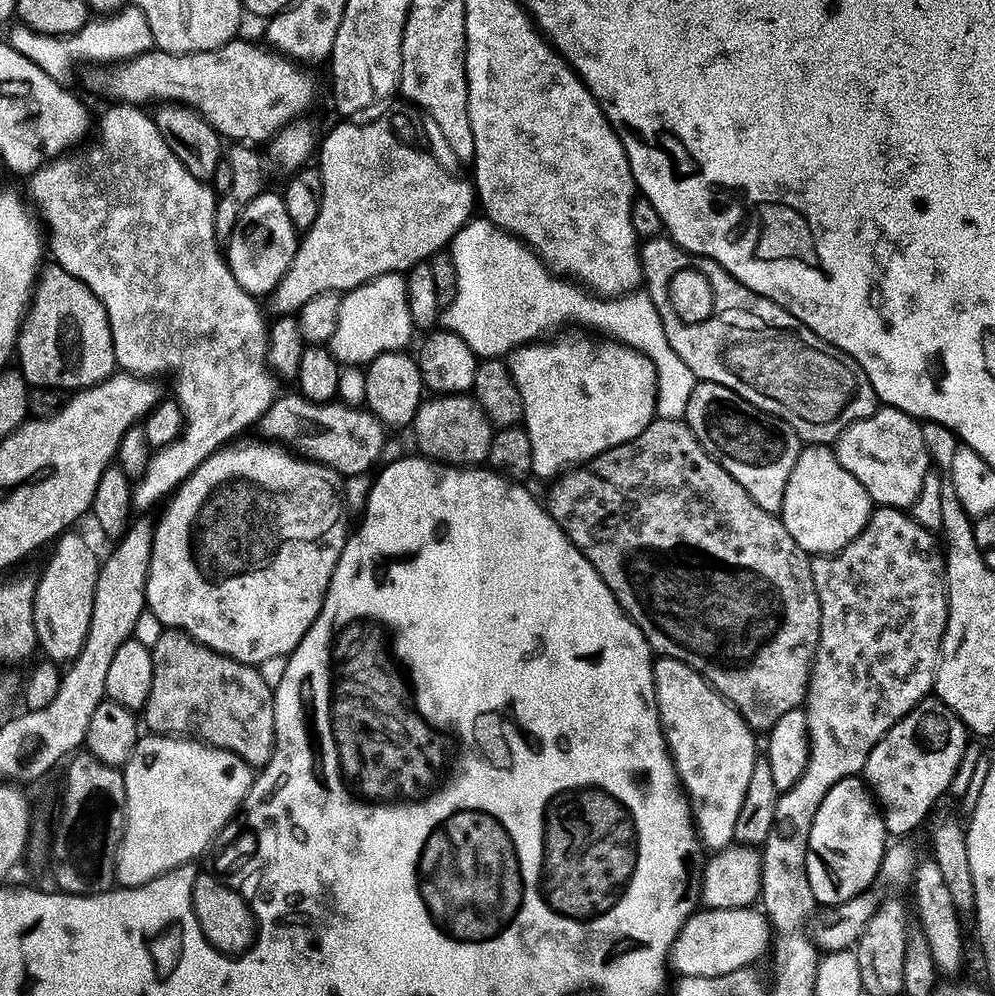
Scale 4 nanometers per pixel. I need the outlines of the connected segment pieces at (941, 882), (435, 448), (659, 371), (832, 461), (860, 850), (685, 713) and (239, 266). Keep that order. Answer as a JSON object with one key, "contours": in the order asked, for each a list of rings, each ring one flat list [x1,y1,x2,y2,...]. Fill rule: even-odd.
{"contours":[[[931,858,921,859,912,872,910,889,912,900,916,903,914,916,920,919,918,928,924,932,926,943,933,956,933,964,937,973,944,978,952,978,964,964,964,932,960,929,962,914,957,911,954,901,950,899,950,890,946,887,946,878,942,878,942,870,938,870,938,862]],[[432,394,420,401,410,431,418,438,419,455,449,466,480,466,490,454,494,427,472,394]],[[469,219,450,245,458,270,458,294,452,305,443,309,443,327,458,334,478,358,507,357,513,350,563,329,564,323,603,334,648,356,656,367,656,416,662,420,683,417,698,381,670,346,662,318,647,291,627,292,615,298,589,294,581,285,551,272,527,244,503,232,491,220,476,219]],[[808,444,801,447,798,460,794,462,794,470,790,470,790,482,786,482,786,494,782,498,779,517,783,520,786,530,790,530,790,538,802,546,802,550,818,556,830,556,840,552,853,540,866,526,872,517,874,505,872,499,866,494,862,482,838,462,835,451,822,444]],[[860,776,842,778,822,798,814,826,810,826,810,842,806,850,806,874,817,905,835,906,869,891,872,879,880,876,886,833,884,818,869,787]],[[660,656,652,665,656,701,660,710,660,724,664,727,664,740,672,761,680,775,681,785,686,789,689,807,692,809,694,823,699,836,709,850,727,848,734,840,734,822,738,810,742,810,742,798,746,798,746,785,750,783,750,770,754,770,758,753,753,729,740,717,740,713,719,696,695,668,677,660,675,656]],[[265,190,242,210,234,230,226,237,228,268,247,292,257,298,267,297,275,292,278,282,286,274,297,243,298,229,290,222,290,214,286,214,283,195,276,193,275,196,271,190]]]}

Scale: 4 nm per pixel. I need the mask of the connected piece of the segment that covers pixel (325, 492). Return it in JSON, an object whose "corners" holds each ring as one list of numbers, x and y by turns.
{"corners":[[260,442,264,444,240,444,217,448,205,460,191,470,192,473,180,484,180,489,172,496,172,501,164,508,160,520,154,524,154,542,150,554,150,566,146,578,144,603,147,611,164,628,179,628,182,632,189,632,195,640,213,648,215,652,224,652,235,660,244,664,259,666,266,662,266,658,288,656,298,642,314,626,314,618,322,610,322,602,326,598,326,590,330,586,330,578,334,574,334,566,338,566,338,558,342,554,344,544,350,535,348,515,350,509,344,502,345,477,333,468,324,464,317,464,315,460,307,459,299,454,293,454,287,447,276,442]]}

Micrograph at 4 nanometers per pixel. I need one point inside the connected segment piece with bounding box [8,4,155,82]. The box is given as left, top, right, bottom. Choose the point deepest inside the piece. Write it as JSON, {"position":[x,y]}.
{"position":[113,37]}

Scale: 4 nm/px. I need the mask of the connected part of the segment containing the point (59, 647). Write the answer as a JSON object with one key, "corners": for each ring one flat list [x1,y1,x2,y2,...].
{"corners":[[69,530,64,535,56,537,50,551,52,553,48,556,48,565,45,566,44,573,39,573,36,581,36,593,32,607,36,643,39,651,44,651,43,655,47,659,55,662,71,662,86,642,86,634,90,626,90,614,94,606,94,586,98,582,101,561,98,556,96,560,96,552,88,545,87,538,79,536,76,530]]}

